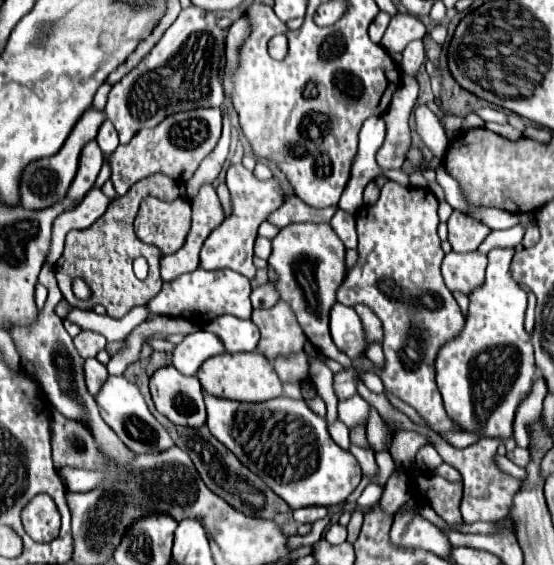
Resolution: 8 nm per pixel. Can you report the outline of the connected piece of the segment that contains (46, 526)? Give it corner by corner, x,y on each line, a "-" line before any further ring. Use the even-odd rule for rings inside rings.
37,494
21,512
21,522
25,532
39,543
51,542
59,532
59,512
53,498
47,494

